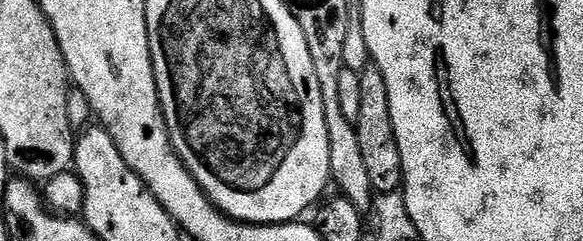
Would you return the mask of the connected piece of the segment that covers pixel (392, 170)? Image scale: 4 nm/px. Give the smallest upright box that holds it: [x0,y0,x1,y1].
[358,65,404,194]

